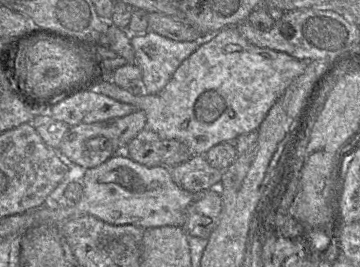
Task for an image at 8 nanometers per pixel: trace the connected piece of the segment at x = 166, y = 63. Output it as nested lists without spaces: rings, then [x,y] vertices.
[[[153,31],[133,36],[130,42],[147,94],[160,92],[179,65],[200,45],[200,41],[175,41]]]

